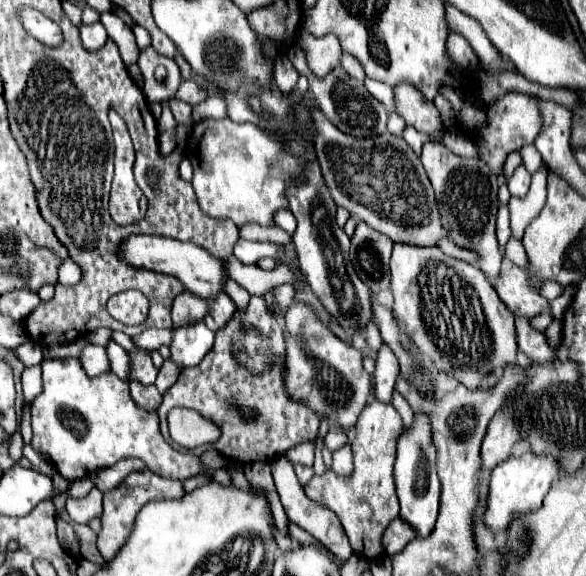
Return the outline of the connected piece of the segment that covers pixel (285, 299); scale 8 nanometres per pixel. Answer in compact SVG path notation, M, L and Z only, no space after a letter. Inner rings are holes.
M283 284L283 286L273 288L273 296L267 296L267 300L269 300L269 304L271 304L271 300L277 300L277 304L281 308L289 308L293 294L295 294L295 288L291 284Z

